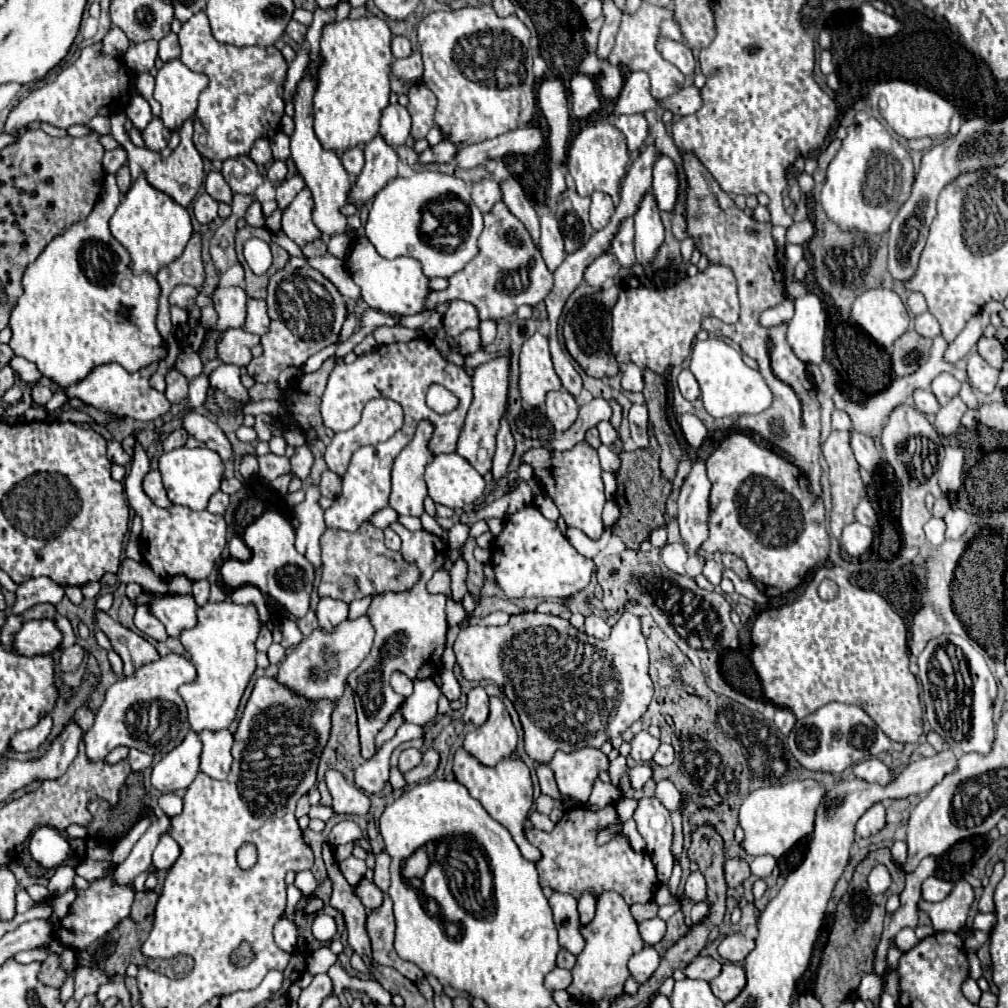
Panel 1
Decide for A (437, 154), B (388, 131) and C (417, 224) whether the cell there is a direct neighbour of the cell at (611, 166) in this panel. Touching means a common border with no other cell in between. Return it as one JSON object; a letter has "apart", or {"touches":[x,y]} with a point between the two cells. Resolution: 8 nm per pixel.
{"A":"apart","B":"apart","C":"apart"}

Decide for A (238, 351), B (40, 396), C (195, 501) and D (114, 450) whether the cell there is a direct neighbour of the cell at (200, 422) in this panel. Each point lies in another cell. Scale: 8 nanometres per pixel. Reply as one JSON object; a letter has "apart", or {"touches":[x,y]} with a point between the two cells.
{"A":"apart","B":"apart","C":{"touches":[214,451]},"D":"apart"}

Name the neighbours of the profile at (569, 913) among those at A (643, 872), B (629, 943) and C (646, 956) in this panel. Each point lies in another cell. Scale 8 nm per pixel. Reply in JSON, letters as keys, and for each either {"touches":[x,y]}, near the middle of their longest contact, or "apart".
{"A":{"touches":[566,893]},"B":{"touches":[583,939]},"C":"apart"}

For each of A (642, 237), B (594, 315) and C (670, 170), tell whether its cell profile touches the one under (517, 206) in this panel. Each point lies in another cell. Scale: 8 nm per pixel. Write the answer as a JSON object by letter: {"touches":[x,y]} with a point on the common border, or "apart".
{"A":"apart","B":"apart","C":"apart"}

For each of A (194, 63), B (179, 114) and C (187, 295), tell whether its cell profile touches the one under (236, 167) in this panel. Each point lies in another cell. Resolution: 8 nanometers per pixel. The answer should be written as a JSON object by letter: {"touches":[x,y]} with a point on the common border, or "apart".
{"A":{"touches":[235,156]},"B":"apart","C":"apart"}

